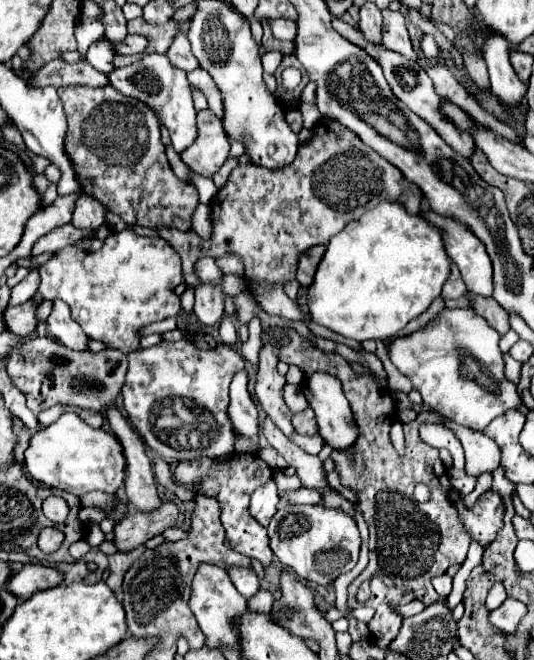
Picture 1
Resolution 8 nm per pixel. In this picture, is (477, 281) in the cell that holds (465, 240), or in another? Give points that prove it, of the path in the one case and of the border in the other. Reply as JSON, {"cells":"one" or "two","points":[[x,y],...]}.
{"cells":"one","points":[[477,277]]}

